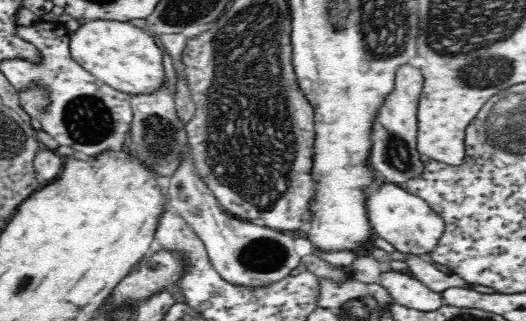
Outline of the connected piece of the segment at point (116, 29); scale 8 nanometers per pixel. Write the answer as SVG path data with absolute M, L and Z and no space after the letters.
M94 20L81 24L71 33L69 41L71 59L103 83L134 95L148 93L160 86L163 72L163 49L156 37L131 22Z

